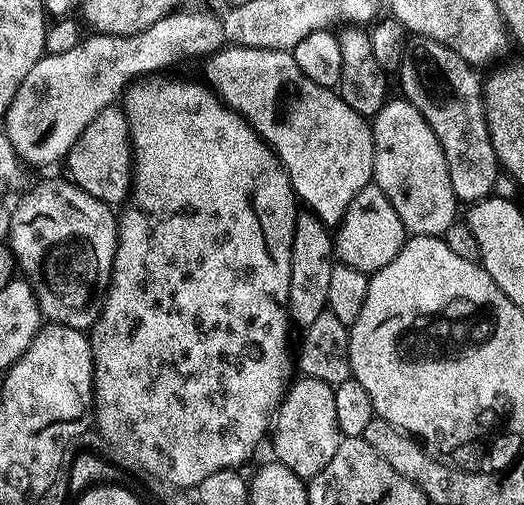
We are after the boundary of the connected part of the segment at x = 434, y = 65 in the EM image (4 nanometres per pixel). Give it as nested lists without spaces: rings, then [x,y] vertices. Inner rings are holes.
[[[413,35],[406,38],[405,46],[401,49],[401,78],[400,94],[408,99],[419,113],[431,125],[435,137],[439,137],[439,145],[443,149],[443,157],[447,161],[447,173],[451,177],[451,189],[458,197],[458,200],[476,201],[494,194],[499,164],[497,154],[491,141],[491,133],[485,116],[485,101],[483,98],[483,83],[472,63],[464,60],[460,53],[448,48],[437,40],[428,39],[427,36]]]

